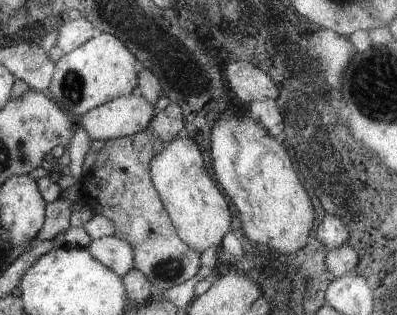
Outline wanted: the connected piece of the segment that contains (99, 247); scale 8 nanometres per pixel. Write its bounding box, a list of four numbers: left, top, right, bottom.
[86,235,134,277]

